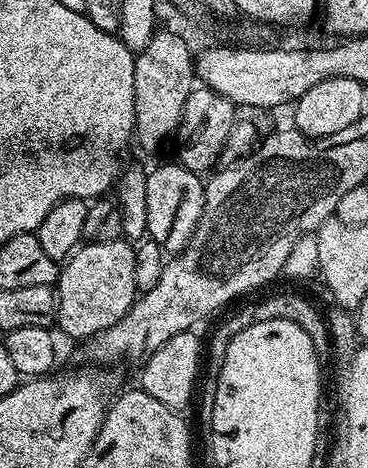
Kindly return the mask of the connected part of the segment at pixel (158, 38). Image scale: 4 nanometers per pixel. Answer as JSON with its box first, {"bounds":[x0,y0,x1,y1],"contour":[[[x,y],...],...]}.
{"bounds":[134,29,196,151],"contour":[[[165,29],[155,30],[146,47],[134,60],[134,135],[136,143],[146,151],[154,151],[166,138],[173,136],[182,116],[184,101],[196,83],[196,65],[192,60],[191,44]]]}

